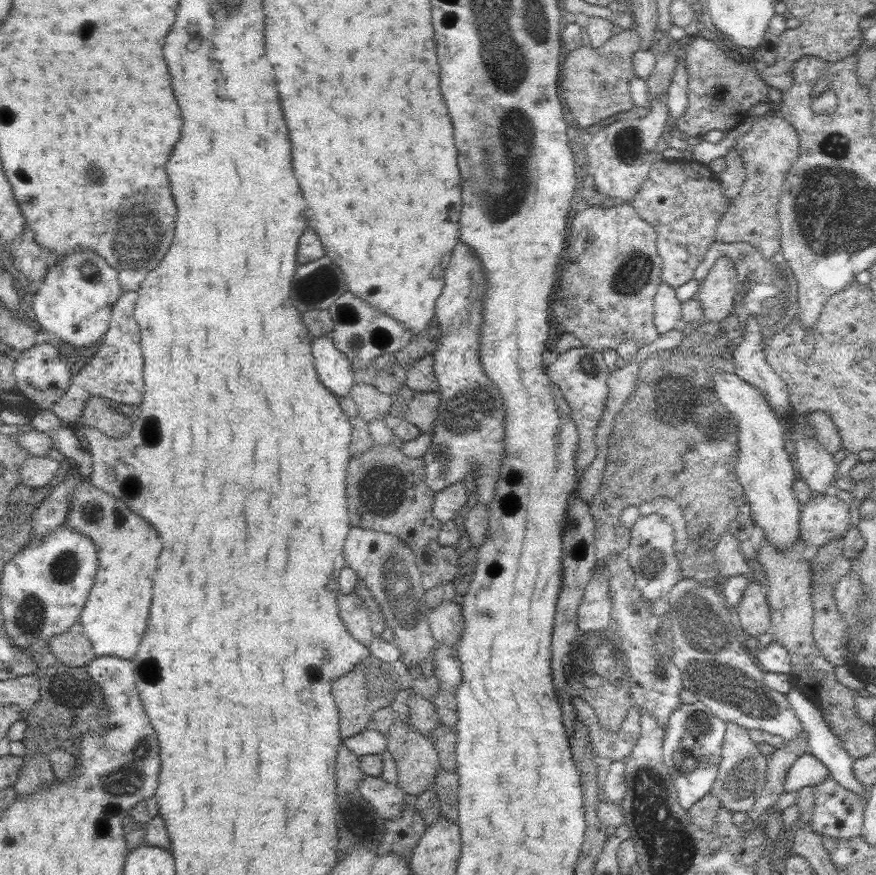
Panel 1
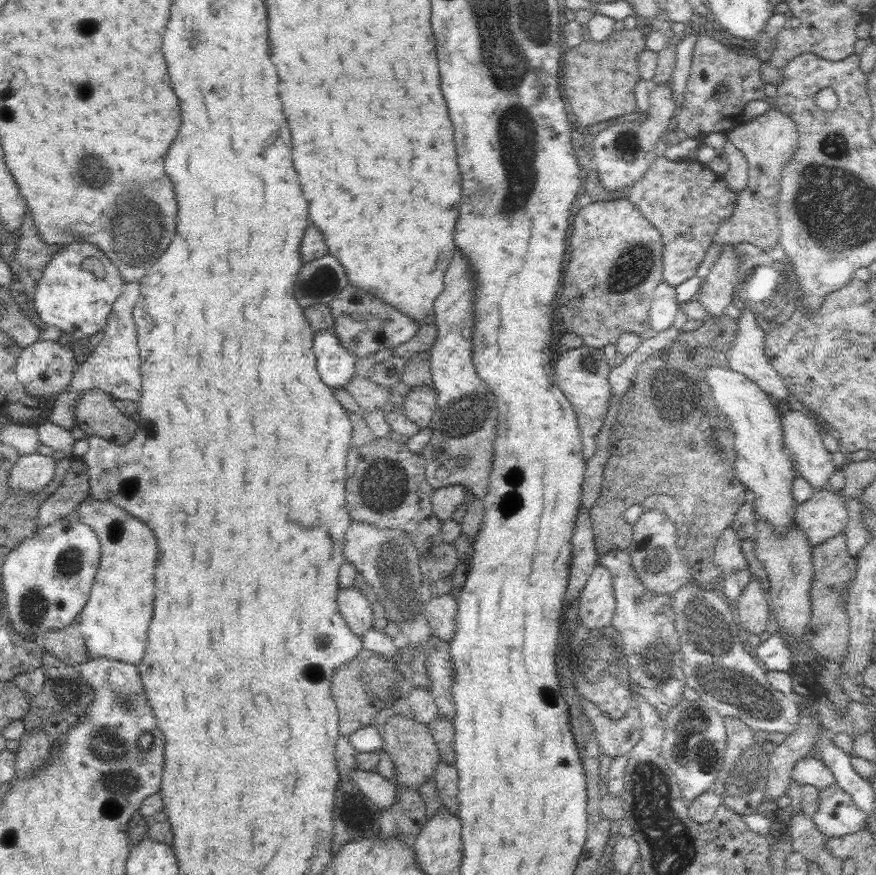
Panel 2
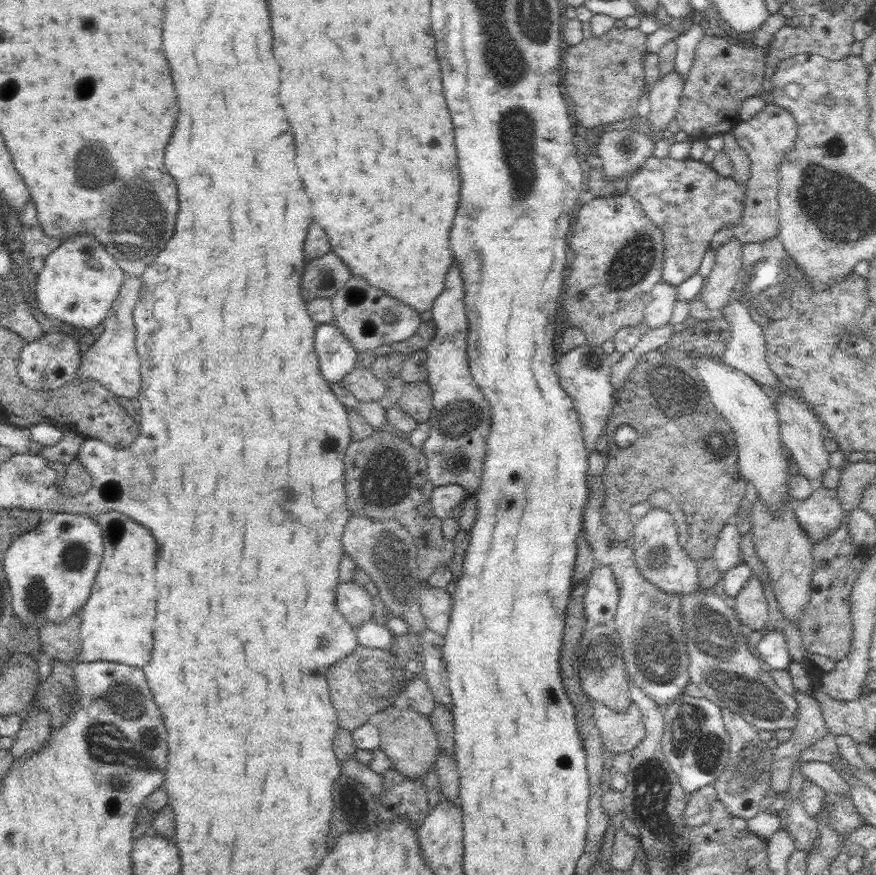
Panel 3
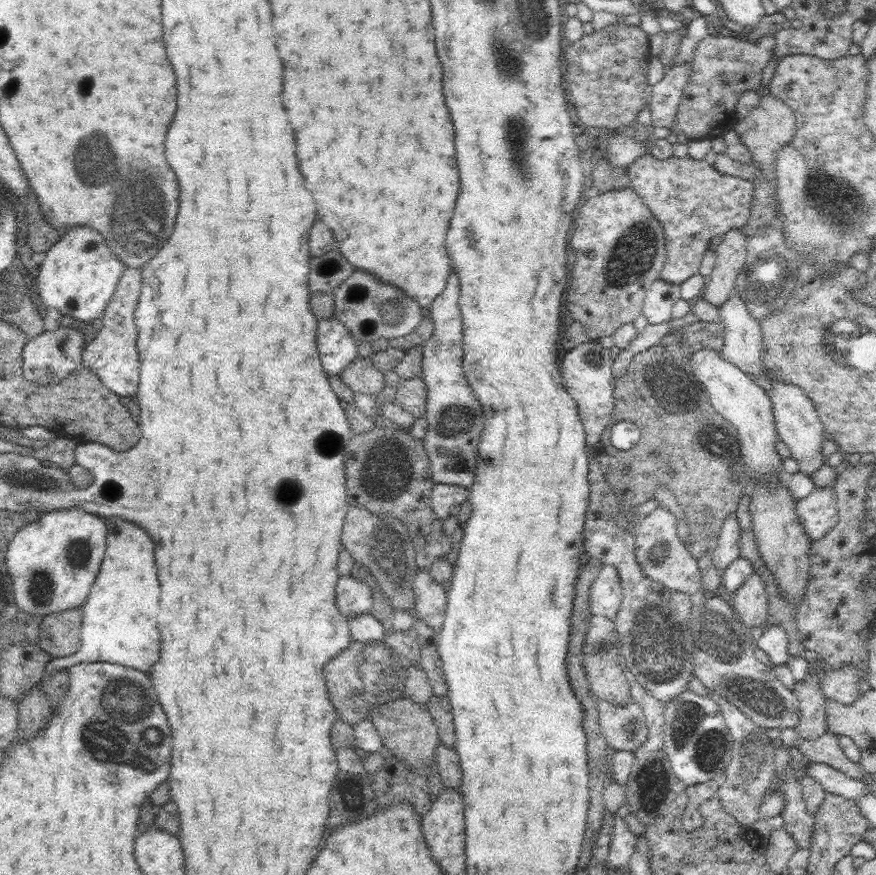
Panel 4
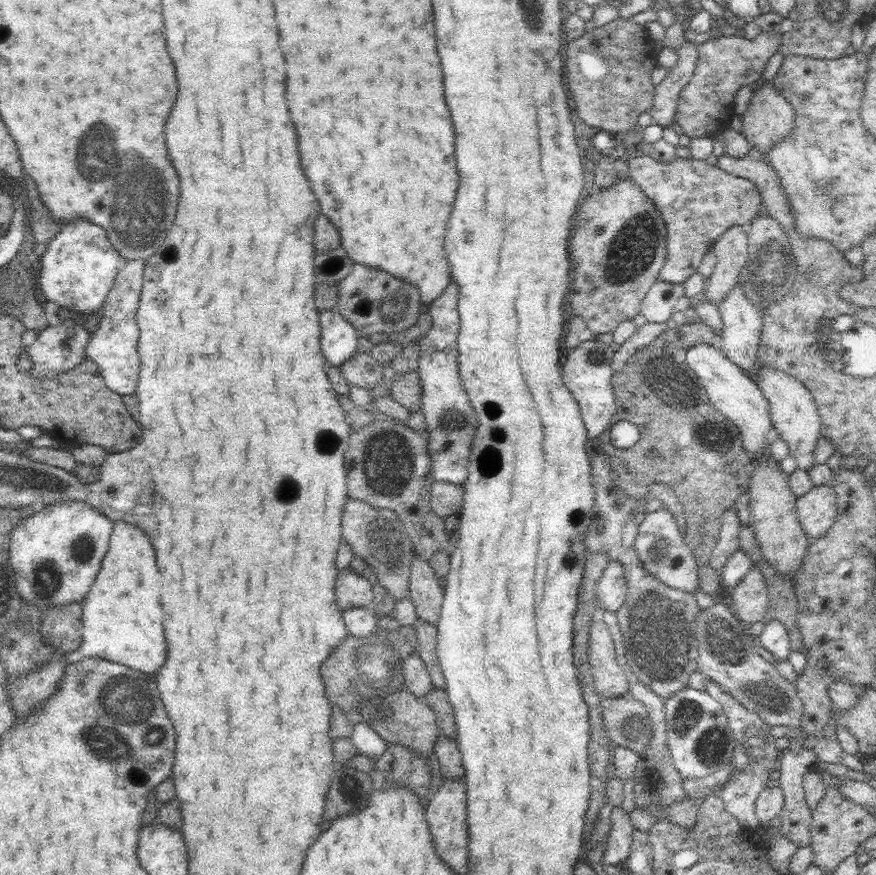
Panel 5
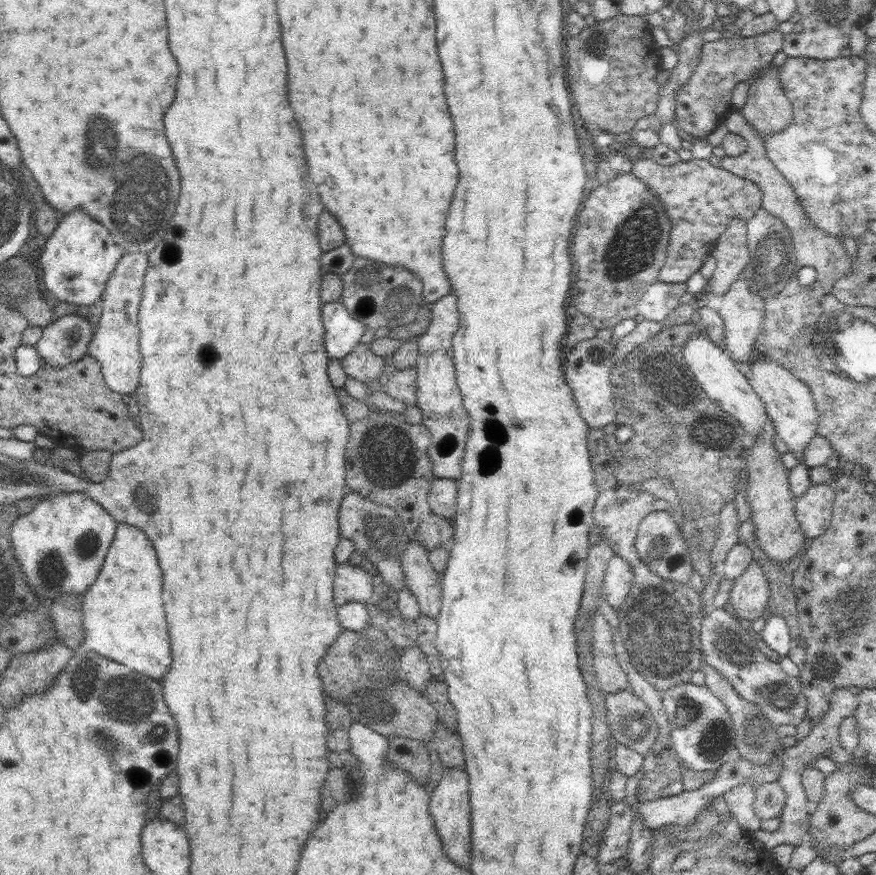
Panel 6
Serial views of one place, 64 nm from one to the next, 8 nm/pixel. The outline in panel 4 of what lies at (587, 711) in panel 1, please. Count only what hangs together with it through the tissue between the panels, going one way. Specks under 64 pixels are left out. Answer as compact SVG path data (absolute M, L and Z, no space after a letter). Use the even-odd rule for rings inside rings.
M599 700L597 710L601 734L615 752L635 754L647 740L645 714L633 700L627 706L609 706L609 702Z

